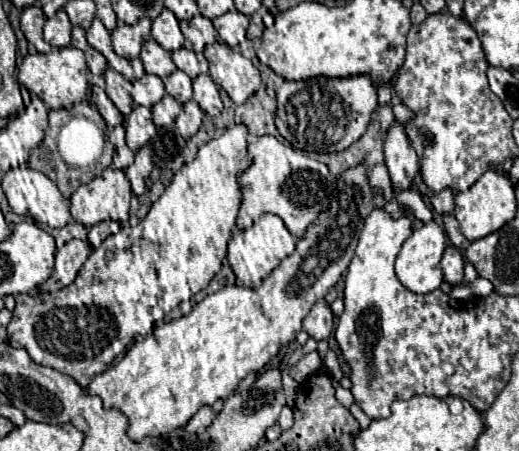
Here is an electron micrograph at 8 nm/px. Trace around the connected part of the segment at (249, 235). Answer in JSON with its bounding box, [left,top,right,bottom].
[227,214,297,288]

